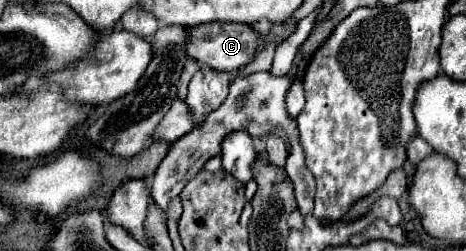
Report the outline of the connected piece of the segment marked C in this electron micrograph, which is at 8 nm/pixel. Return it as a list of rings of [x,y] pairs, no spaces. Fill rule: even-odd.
[[[197,24],[187,30],[185,52],[191,58],[215,70],[235,72],[253,60],[253,54],[257,50],[257,40],[259,40],[259,34],[255,34],[253,28],[247,24]]]

